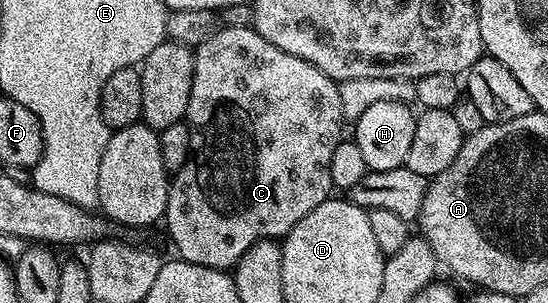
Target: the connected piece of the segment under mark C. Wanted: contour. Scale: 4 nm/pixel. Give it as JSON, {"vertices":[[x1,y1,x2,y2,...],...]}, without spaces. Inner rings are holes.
{"vertices":[[252,26,246,28,225,28,218,27,204,42,196,45,195,70,191,82,191,98,189,99,189,111,187,123,191,134,191,146,189,156,182,168,176,169,169,186,169,197,163,217,163,225,169,231,173,244,177,247,176,255,187,262,195,262,199,266,208,268,219,268,222,270,232,269,239,262,239,258,252,244,261,240,284,238,298,222,315,206,319,206,327,199,330,199,334,191,331,182,331,154,335,154,335,146,343,139,341,124,346,123,343,114,343,102,341,101,341,90,338,81,330,78,327,74,303,57,289,54,279,46,275,46,263,34,259,34]]}

